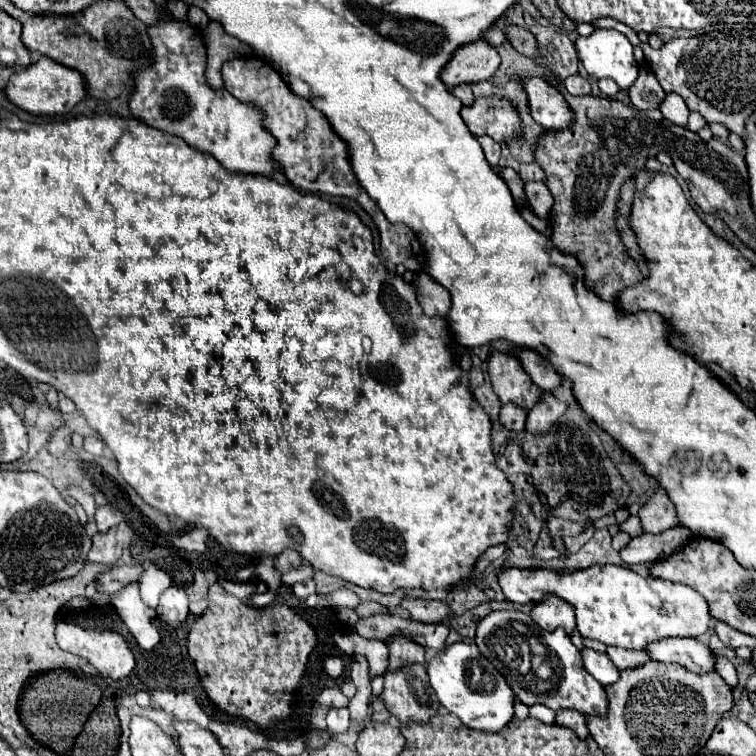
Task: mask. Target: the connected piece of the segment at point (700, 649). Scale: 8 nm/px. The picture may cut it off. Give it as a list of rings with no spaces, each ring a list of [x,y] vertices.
[[[661,639],[661,643],[651,643],[645,647],[645,653],[655,659],[655,661],[665,661],[665,663],[679,663],[687,667],[689,671],[695,673],[707,673],[713,669],[713,653],[709,647],[699,643],[697,639]]]

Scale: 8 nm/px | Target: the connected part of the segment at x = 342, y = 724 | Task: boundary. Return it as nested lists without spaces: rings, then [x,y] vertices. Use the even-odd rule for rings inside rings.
[[[329,709],[327,711],[327,731],[331,735],[339,735],[339,733],[345,733],[347,727],[349,727],[349,709]]]

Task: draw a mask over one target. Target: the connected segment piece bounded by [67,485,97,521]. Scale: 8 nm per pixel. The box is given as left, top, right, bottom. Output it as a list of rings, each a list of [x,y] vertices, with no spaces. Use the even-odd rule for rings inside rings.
[[[77,485],[69,487],[67,491],[69,491],[69,495],[71,495],[71,497],[75,497],[75,499],[77,499],[77,503],[85,509],[85,513],[87,513],[89,521],[93,521],[93,513],[95,513],[95,509],[97,509],[97,505],[95,505],[95,501],[93,501],[93,495],[91,495],[91,493],[87,493],[87,491],[81,491],[81,487],[77,487]]]

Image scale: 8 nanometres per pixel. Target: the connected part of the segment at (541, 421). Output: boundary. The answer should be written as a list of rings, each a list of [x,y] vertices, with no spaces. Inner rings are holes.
[[[543,393],[541,401],[527,415],[525,431],[531,435],[545,435],[549,433],[549,427],[553,427],[553,423],[557,423],[557,419],[565,415],[565,411],[567,411],[567,405],[563,401],[555,399],[549,393]]]

